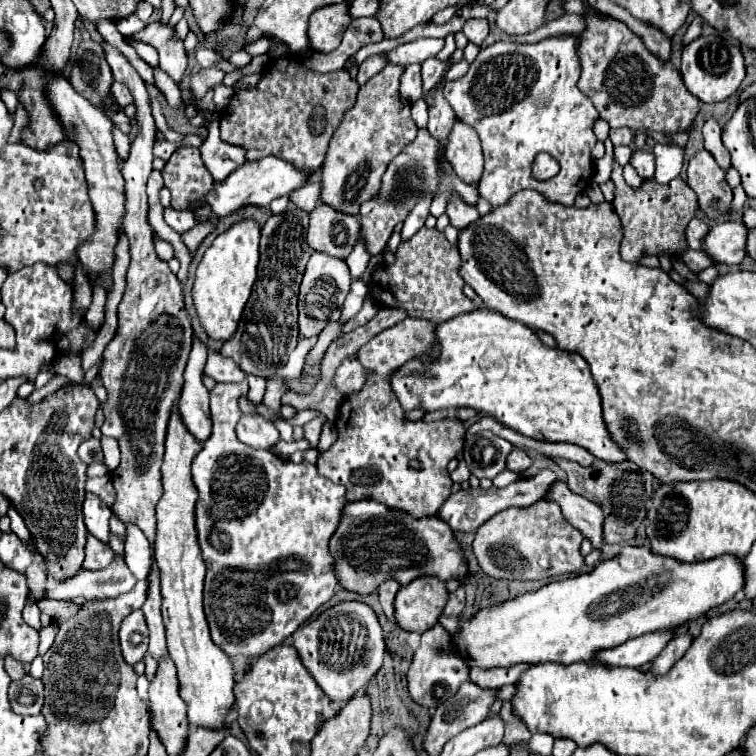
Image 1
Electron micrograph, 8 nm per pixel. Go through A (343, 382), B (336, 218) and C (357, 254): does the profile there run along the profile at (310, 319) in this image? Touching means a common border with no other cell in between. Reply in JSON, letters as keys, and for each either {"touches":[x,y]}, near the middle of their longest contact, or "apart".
{"A":"apart","B":{"touches":[329,254]},"C":{"touches":[349,269]}}

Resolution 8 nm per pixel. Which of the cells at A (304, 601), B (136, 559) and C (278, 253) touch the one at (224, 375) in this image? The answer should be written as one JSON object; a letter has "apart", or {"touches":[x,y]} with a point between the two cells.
{"A":{"touches":[230,382]},"B":"apart","C":{"touches":[233,361]}}

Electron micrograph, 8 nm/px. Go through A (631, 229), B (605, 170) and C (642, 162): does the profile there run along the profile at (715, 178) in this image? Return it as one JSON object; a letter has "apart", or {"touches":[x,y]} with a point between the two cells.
{"A":{"touches":[694,192]},"B":"apart","C":"apart"}

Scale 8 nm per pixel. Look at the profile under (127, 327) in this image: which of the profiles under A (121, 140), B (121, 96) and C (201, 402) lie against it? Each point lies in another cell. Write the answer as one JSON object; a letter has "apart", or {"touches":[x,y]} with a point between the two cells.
{"A":{"touches":[128,151]},"B":{"touches":[127,87]},"C":{"touches":[184,371]}}

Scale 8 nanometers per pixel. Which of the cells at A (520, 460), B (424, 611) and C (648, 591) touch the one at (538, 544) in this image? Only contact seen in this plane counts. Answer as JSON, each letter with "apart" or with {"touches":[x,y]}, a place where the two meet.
{"A":"apart","B":"apart","C":{"touches":[568,575]}}

